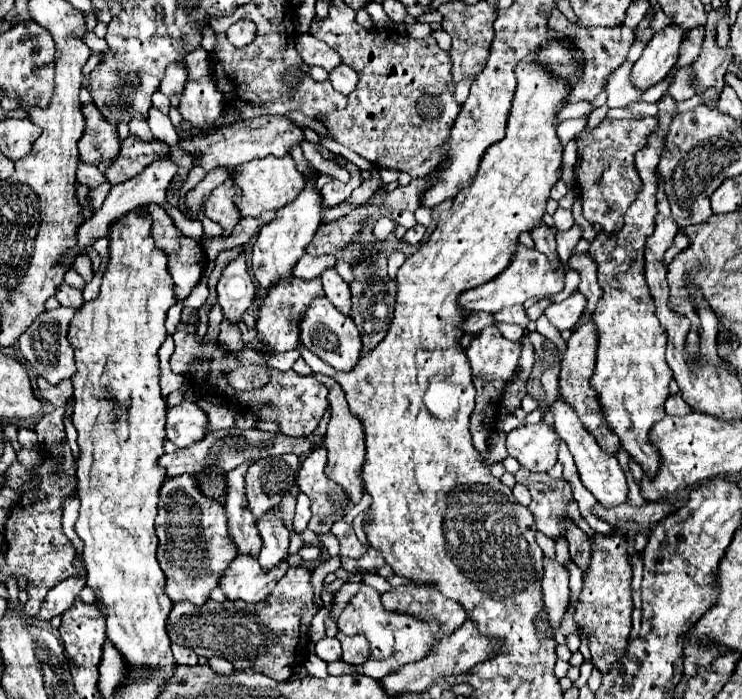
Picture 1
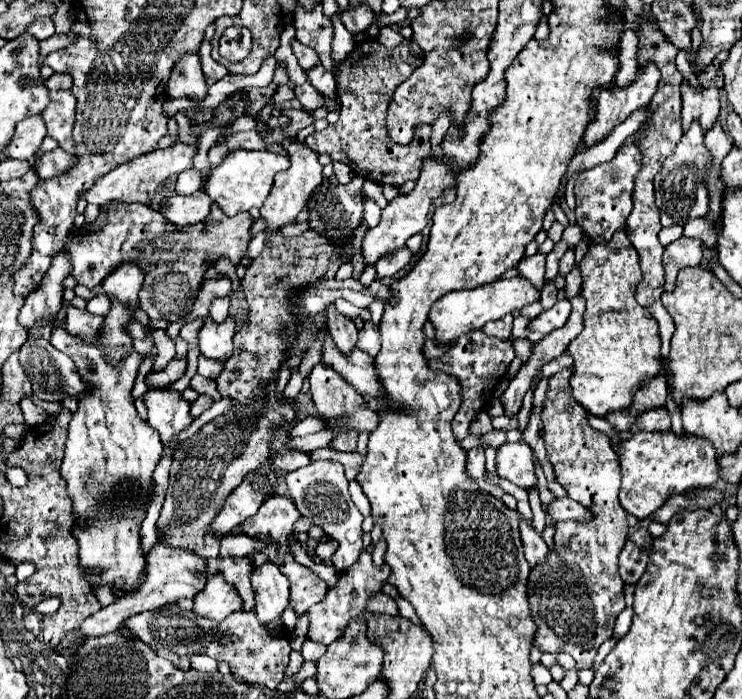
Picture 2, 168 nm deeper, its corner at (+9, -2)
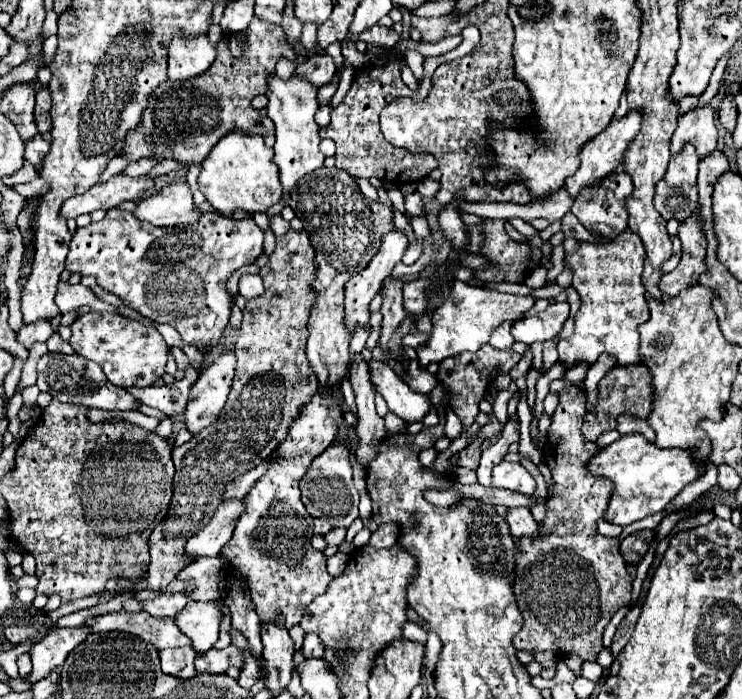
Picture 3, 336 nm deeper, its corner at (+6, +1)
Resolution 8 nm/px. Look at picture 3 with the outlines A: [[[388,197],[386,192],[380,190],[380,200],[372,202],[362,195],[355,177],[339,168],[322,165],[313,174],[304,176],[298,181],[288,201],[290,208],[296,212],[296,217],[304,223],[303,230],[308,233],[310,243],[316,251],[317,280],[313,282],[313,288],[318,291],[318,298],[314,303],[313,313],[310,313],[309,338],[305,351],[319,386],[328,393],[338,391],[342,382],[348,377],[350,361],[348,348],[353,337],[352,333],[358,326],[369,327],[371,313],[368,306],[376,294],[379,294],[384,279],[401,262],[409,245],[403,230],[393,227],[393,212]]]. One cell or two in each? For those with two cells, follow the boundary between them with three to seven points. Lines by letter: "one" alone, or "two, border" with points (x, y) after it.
A: two, border (393, 227), (383, 234), (369, 262), (344, 285), (342, 293), (344, 323), (351, 333)

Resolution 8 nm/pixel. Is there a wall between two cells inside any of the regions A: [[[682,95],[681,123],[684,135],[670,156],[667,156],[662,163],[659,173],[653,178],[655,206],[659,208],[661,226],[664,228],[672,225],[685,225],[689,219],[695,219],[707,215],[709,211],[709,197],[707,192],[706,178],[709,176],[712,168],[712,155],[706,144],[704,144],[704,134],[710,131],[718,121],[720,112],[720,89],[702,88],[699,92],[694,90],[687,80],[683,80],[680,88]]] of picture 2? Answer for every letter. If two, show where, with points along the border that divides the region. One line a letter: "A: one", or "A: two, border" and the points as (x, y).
A: two, border (686, 132), (687, 128), (694, 121), (705, 132)

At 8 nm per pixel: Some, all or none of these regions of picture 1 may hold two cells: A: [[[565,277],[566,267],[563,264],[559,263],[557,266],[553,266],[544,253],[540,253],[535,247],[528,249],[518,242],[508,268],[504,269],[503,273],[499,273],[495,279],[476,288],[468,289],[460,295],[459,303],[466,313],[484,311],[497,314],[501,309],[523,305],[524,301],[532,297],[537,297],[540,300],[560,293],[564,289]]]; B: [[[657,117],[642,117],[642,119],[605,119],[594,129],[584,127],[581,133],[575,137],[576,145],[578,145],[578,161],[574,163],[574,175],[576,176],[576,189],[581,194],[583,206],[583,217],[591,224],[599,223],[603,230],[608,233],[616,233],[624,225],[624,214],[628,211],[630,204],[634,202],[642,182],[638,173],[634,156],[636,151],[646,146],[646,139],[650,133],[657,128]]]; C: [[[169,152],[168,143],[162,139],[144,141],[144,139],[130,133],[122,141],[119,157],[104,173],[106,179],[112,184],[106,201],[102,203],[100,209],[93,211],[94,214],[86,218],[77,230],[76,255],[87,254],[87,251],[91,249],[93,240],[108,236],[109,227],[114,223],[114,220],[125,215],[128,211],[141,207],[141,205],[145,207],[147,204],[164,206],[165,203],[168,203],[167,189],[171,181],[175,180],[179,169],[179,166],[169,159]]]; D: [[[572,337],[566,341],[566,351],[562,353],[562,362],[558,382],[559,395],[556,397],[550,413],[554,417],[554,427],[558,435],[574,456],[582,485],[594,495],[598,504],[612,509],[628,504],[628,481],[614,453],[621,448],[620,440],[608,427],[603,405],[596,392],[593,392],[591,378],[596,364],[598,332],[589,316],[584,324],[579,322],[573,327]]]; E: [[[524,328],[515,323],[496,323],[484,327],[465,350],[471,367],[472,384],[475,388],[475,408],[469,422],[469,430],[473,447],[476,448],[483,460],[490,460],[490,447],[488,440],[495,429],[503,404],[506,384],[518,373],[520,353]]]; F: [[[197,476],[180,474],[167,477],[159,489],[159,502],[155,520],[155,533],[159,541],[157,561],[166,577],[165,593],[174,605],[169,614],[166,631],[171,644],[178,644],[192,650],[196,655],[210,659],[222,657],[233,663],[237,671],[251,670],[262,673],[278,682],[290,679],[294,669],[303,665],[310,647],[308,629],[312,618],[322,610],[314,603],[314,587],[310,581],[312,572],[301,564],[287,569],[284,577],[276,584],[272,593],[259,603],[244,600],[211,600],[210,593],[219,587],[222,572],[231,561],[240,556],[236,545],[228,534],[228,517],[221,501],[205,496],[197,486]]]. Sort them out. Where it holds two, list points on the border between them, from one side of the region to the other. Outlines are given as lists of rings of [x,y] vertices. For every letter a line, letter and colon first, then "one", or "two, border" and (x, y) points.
A: one
B: one
C: two, border (168, 158), (153, 160), (137, 174), (112, 185)
D: two, border (560, 394), (577, 413), (580, 422), (599, 445), (606, 452), (613, 454)
E: two, border (495, 325), (507, 338), (518, 341)
F: two, border (210, 600), (208, 599), (200, 605), (187, 600), (174, 603)

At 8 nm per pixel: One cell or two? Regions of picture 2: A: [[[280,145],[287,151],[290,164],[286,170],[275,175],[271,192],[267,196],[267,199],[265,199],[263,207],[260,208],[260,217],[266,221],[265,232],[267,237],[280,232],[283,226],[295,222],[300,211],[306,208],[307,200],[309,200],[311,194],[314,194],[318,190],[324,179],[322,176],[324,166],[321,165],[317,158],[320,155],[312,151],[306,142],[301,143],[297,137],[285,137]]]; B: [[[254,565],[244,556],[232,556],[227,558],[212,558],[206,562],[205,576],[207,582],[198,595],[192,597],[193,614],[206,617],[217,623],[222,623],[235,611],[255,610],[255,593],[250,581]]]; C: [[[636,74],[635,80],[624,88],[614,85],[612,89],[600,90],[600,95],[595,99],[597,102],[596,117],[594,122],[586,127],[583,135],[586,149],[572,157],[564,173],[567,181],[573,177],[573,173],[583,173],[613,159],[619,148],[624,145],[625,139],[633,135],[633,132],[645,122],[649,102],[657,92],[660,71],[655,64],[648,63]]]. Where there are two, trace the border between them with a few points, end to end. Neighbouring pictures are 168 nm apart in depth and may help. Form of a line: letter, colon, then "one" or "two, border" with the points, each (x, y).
A: one
B: two, border (208, 578), (214, 572), (218, 572), (234, 588), (241, 599), (240, 609)
C: two, border (647, 108), (638, 108), (617, 124), (601, 140), (586, 148)

